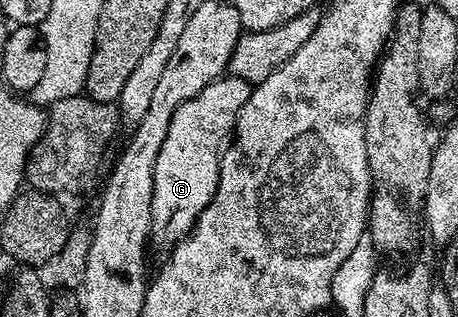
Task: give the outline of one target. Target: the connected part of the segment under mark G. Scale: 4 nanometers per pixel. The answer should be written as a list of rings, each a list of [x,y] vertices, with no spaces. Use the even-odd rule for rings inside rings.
[[[223,75],[172,114],[168,136],[156,158],[152,194],[153,227],[162,228],[170,242],[184,240],[190,235],[199,214],[216,194],[218,162],[224,145],[231,139],[240,110],[244,102],[248,102],[251,87],[242,78]]]

